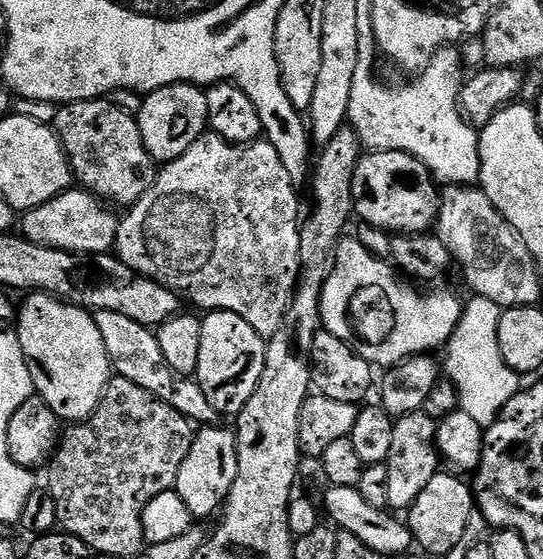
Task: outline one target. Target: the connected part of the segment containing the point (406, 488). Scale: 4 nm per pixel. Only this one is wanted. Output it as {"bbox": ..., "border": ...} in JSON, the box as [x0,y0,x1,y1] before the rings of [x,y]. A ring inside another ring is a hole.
{"bbox":[386,412,441,511],"border":[[[422,412],[407,414],[396,421],[393,428],[393,448],[386,460],[388,468],[388,507],[392,511],[410,511],[411,506],[421,496],[425,484],[433,480],[433,476],[440,473],[441,455],[437,444],[439,431],[436,419]]]}

